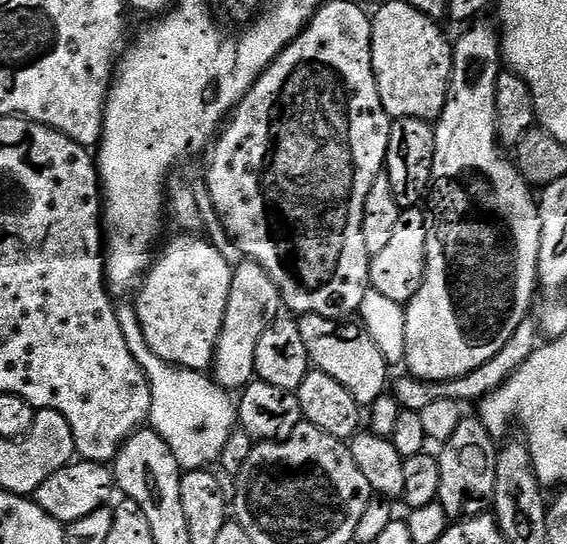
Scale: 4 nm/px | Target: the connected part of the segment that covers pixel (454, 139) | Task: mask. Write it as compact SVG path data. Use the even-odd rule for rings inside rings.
M469 26L469 27L468 27L468 28L467 28L467 29L464 29L464 30L468 30L468 29L469 29L469 31L464 31L464 32L462 32L462 33L461 33L461 35L460 35L460 40L458 40L458 41L457 41L457 40L455 40L455 43L454 43L454 46L453 46L453 49L452 49L452 76L451 76L451 77L450 77L450 81L449 81L449 82L448 82L448 96L447 96L447 97L446 97L446 105L445 105L445 106L444 106L444 108L443 108L443 109L442 109L442 113L441 113L441 114L440 114L440 118L439 118L439 119L437 119L437 120L435 120L435 123L434 123L434 126L435 126L435 128L436 128L436 140L435 140L435 141L434 141L434 165L433 165L433 166L432 166L432 181L431 181L431 183L429 183L429 185L428 185L428 194L427 194L427 196L426 196L426 214L425 214L425 216L424 216L424 221L425 221L425 245L424 245L424 284L423 284L423 285L422 285L422 286L421 286L421 287L420 287L420 288L419 288L419 289L418 289L418 293L414 293L414 297L413 297L413 298L412 298L412 300L410 300L410 301L409 301L409 303L407 303L407 304L406 304L406 306L405 306L405 307L404 307L404 308L403 308L403 311L402 311L402 363L403 363L403 359L404 359L404 363L405 363L405 365L406 365L406 366L408 366L408 368L406 368L406 371L407 371L407 374L410 374L410 375L413 375L413 376L414 376L414 377L415 377L415 378L416 378L416 379L424 379L424 380L425 380L425 381L427 381L427 382L428 382L428 383L441 383L441 382L442 382L442 381L450 381L450 380L451 380L451 379L457 379L457 378L458 378L458 377L462 377L462 376L463 376L463 375L465 375L465 374L466 374L466 373L470 373L470 372L471 372L471 371L473 371L473 370L474 370L474 369L478 369L478 368L479 368L479 367L481 367L481 366L482 366L482 365L486 365L486 361L490 361L490 357L494 357L494 353L498 353L498 349L502 349L502 345L506 345L506 341L510 341L510 337L514 337L514 329L518 329L518 325L522 325L522 321L523 321L523 320L524 320L524 319L526 319L526 318L529 318L529 315L530 315L530 312L531 312L531 311L528 311L528 310L530 310L530 309L531 309L531 307L532 307L532 298L534 298L534 297L535 297L535 295L536 295L536 291L537 291L537 292L538 292L538 280L537 280L537 278L536 278L536 269L537 269L537 263L538 263L538 249L539 249L539 248L540 248L540 209L539 209L539 206L538 206L538 199L537 199L537 196L535 196L535 197L534 197L534 196L532 196L532 194L534 194L534 191L533 191L533 188L532 188L532 187L531 187L531 186L530 186L530 184L529 184L529 183L527 183L527 181L526 181L526 180L525 180L525 179L523 179L523 178L522 178L522 177L521 177L521 175L520 175L520 171L519 171L519 170L518 170L518 168L517 168L517 167L516 167L516 164L515 164L515 162L513 162L513 160L512 160L512 159L511 159L511 158L508 158L508 159L503 159L503 157L502 157L502 156L500 156L500 151L501 151L501 152L502 152L502 144L501 144L501 142L500 142L500 140L499 140L499 139L497 139L497 137L496 137L496 82L497 82L497 81L498 81L498 77L499 77L499 76L500 76L500 72L501 72L501 70L502 70L502 56L501 56L501 54L500 54L500 37L499 37L499 34L497 34L497 32L496 32L496 31L495 31L495 30L493 30L493 31L491 31L491 29L490 29L490 28L488 28L488 27L472 27L472 28L471 28L471 27L472 27L472 26Z

